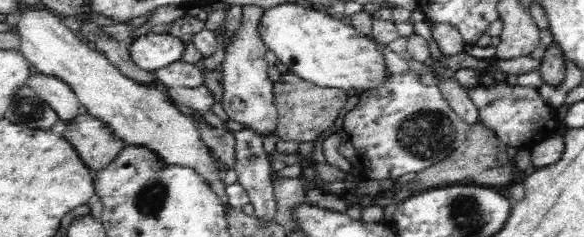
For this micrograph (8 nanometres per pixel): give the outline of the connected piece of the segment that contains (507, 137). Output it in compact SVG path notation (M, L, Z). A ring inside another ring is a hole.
M495 81L495 85L491 85L491 87L481 87L479 85L479 87L467 89L466 93L469 94L471 101L477 106L480 122L485 127L488 127L498 137L498 141L507 147L531 150L540 141L551 137L558 131L559 118L556 114L557 111L541 97L540 91L537 88L530 88L519 84L514 86L507 85L507 81Z

